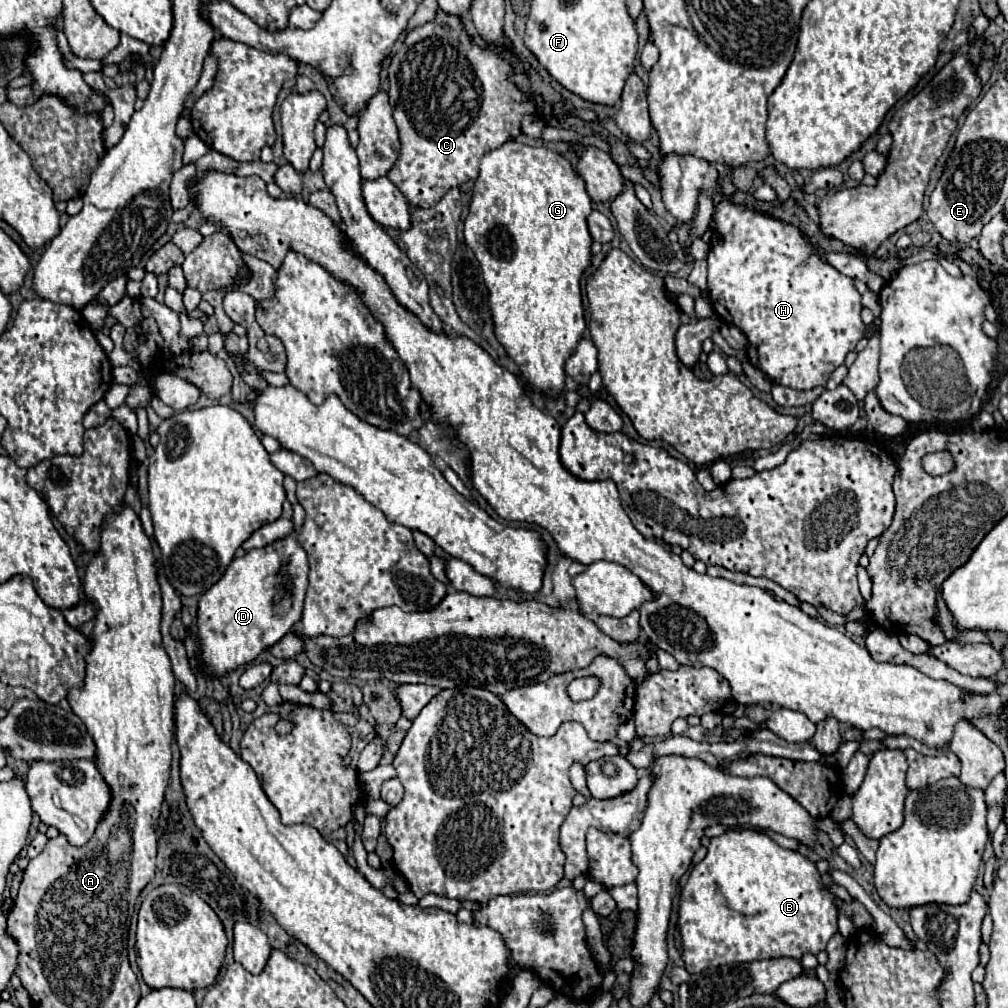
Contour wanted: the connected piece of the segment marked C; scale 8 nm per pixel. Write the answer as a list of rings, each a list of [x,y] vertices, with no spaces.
[[[442,10],[436,12],[436,18],[428,24],[422,24],[414,30],[410,30],[406,34],[406,40],[404,44],[400,46],[400,50],[396,50],[396,54],[392,56],[392,62],[390,62],[390,98],[394,102],[394,118],[396,118],[396,126],[398,126],[398,132],[400,132],[400,142],[402,142],[402,150],[400,150],[400,158],[398,162],[394,164],[394,168],[388,172],[388,178],[400,188],[400,192],[406,196],[406,200],[410,202],[410,206],[422,206],[422,208],[428,208],[428,206],[434,206],[450,188],[454,186],[460,186],[468,180],[476,180],[478,178],[478,162],[480,158],[486,154],[486,152],[492,152],[494,148],[500,148],[504,142],[508,140],[514,140],[522,134],[522,118],[526,114],[536,114],[540,118],[550,118],[554,116],[554,108],[550,102],[544,102],[544,98],[540,94],[528,94],[528,92],[522,92],[512,80],[512,64],[506,62],[506,58],[502,54],[496,52],[496,48],[480,48],[478,44],[472,42],[472,36],[466,32],[462,20],[458,16],[450,16]]]

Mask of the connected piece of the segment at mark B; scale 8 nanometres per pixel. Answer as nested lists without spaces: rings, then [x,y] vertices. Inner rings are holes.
[[[726,830],[722,836],[716,836],[716,838],[710,840],[706,858],[700,864],[696,864],[694,870],[690,872],[688,882],[684,884],[684,888],[680,892],[676,926],[678,926],[680,936],[682,936],[682,946],[684,946],[682,958],[686,962],[686,970],[690,974],[696,974],[696,972],[702,972],[706,968],[718,968],[718,966],[724,966],[724,964],[772,960],[772,958],[778,958],[778,956],[800,960],[804,954],[818,954],[820,950],[826,948],[828,940],[838,932],[836,918],[838,918],[838,908],[834,908],[834,900],[830,900],[830,896],[826,896],[826,892],[822,892],[822,876],[820,876],[820,872],[818,872],[818,868],[816,868],[816,864],[812,860],[808,860],[806,856],[802,856],[796,850],[786,850],[786,848],[778,846],[764,832],[756,832],[756,830]]]

